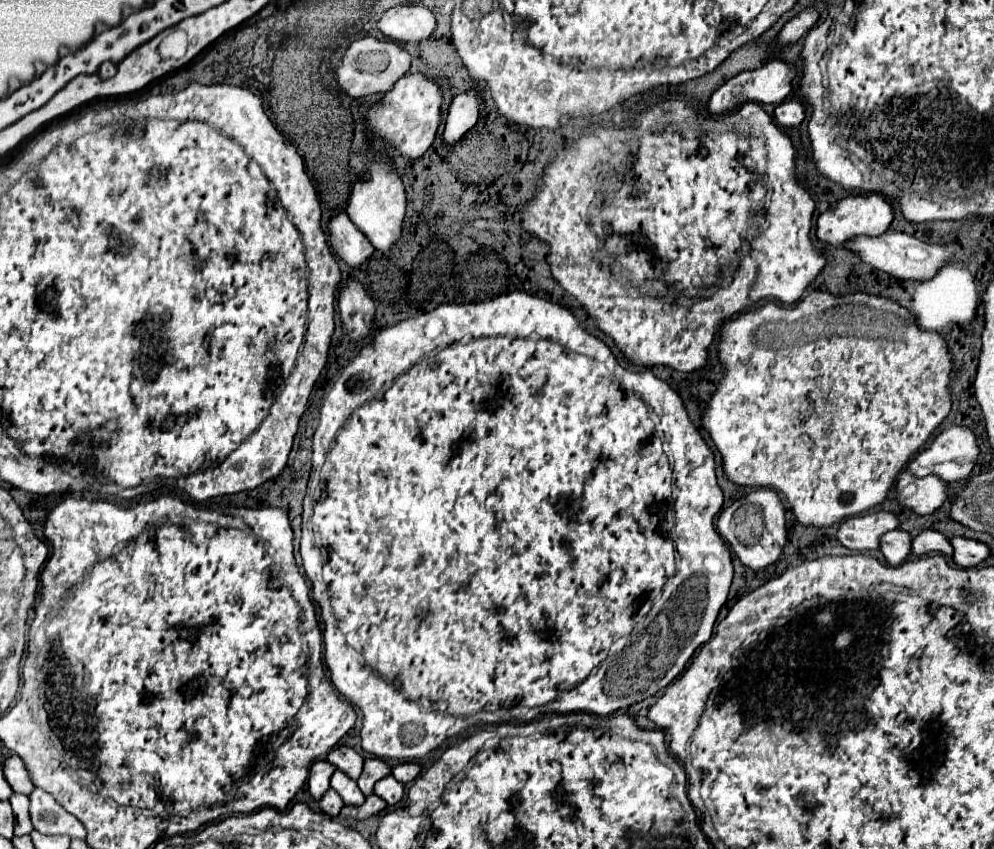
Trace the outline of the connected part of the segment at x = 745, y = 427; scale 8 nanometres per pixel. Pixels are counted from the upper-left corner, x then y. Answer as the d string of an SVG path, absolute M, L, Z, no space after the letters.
M811 292L809 296L805 296L803 302L799 300L797 304L787 308L775 302L757 306L755 310L741 314L735 320L723 324L719 360L725 364L725 374L702 416L702 424L723 456L725 474L729 476L731 482L739 486L763 486L781 492L791 504L795 518L807 526L811 524L827 528L831 524L841 522L843 518L857 516L881 504L887 498L887 492L893 486L897 474L905 468L911 456L915 456L921 450L921 446L929 440L929 436L937 430L937 426L951 410L951 396L949 396L951 358L941 334L921 330L915 324L911 312L901 308L897 302L881 296L869 296L863 292L851 296L835 296L835 298L829 292Z

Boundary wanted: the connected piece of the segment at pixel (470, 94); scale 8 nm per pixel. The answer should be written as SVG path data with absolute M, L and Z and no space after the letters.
M471 88L471 90L455 96L455 100L447 112L447 122L445 122L445 132L443 132L443 140L447 144L461 140L463 134L475 126L481 104L483 104L483 98L477 88Z

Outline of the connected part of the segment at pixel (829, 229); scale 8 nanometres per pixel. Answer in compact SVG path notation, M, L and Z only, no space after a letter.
M857 194L857 196L847 196L833 204L827 212L823 212L817 220L817 236L823 242L841 246L843 242L855 238L855 236L881 236L887 232L887 228L893 222L893 206L883 194Z

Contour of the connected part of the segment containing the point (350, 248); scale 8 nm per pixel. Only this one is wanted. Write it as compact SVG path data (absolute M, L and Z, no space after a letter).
M339 212L329 220L329 242L333 252L337 252L339 258L343 258L351 268L365 262L375 250L345 212Z

